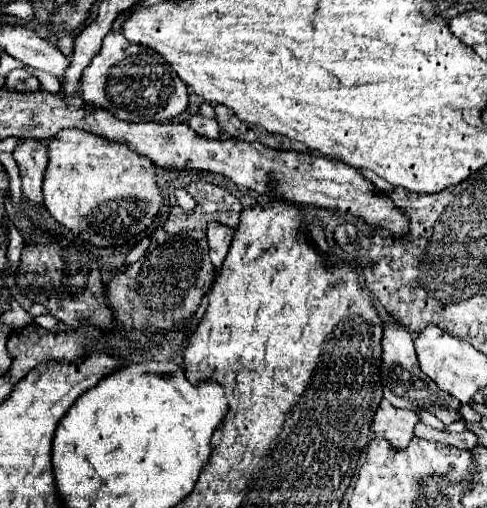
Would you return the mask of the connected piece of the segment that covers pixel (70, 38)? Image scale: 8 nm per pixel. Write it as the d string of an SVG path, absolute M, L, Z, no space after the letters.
M62 32L60 38L58 38L58 48L60 48L64 54L72 54L77 35L79 35L79 33L69 34L68 32Z

